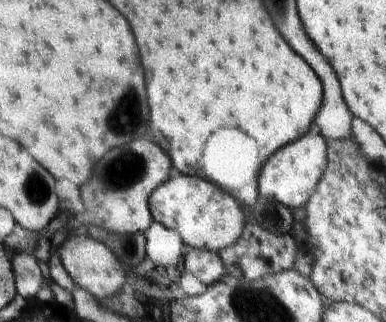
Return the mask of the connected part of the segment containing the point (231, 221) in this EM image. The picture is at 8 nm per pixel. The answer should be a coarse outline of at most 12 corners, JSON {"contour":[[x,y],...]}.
{"contour":[[176,168],[152,191],[153,220],[188,248],[236,244],[244,210],[209,180]]}

